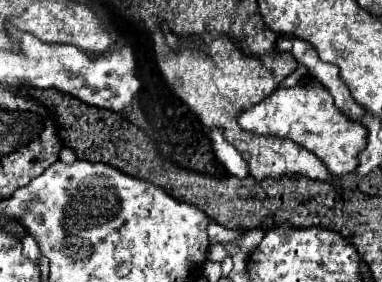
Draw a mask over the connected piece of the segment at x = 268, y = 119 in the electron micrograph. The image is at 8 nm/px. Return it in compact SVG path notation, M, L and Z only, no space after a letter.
M320 82L294 88L278 88L256 106L242 110L238 114L238 124L242 130L248 130L258 136L290 138L300 148L306 148L308 152L318 156L328 168L328 172L336 178L354 172L356 156L366 146L364 126L340 114L338 108L334 106L330 92Z

